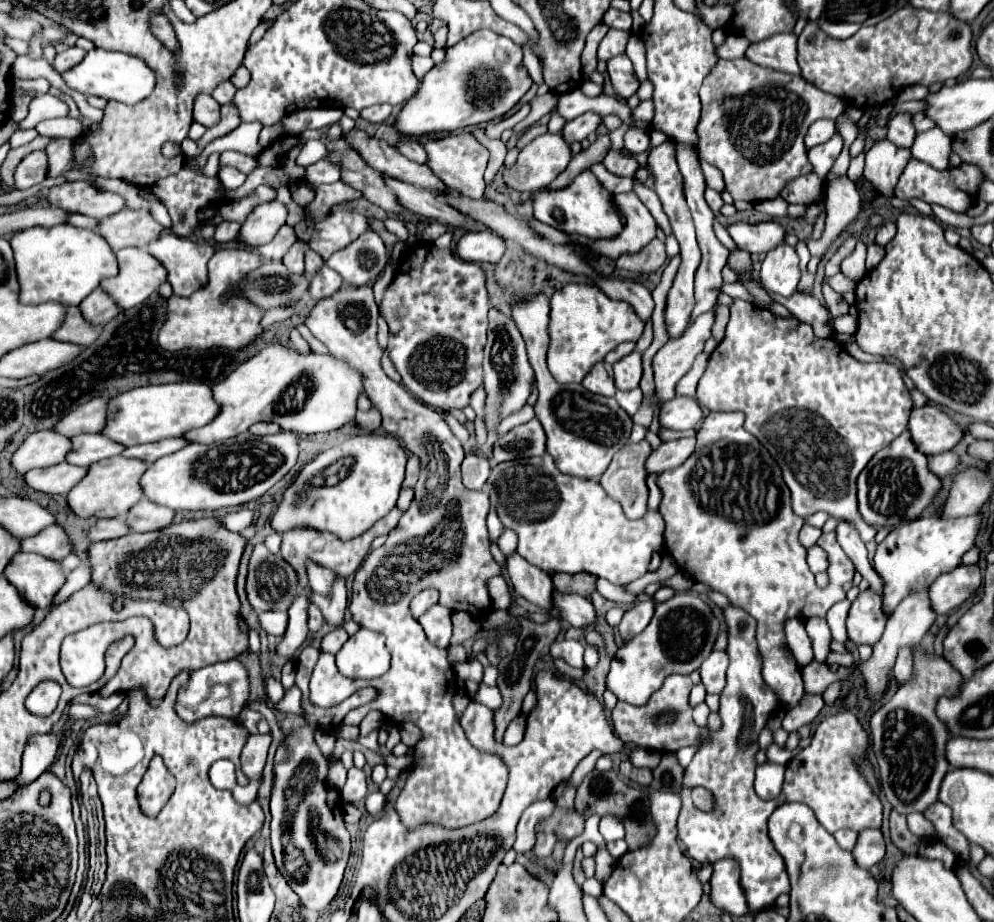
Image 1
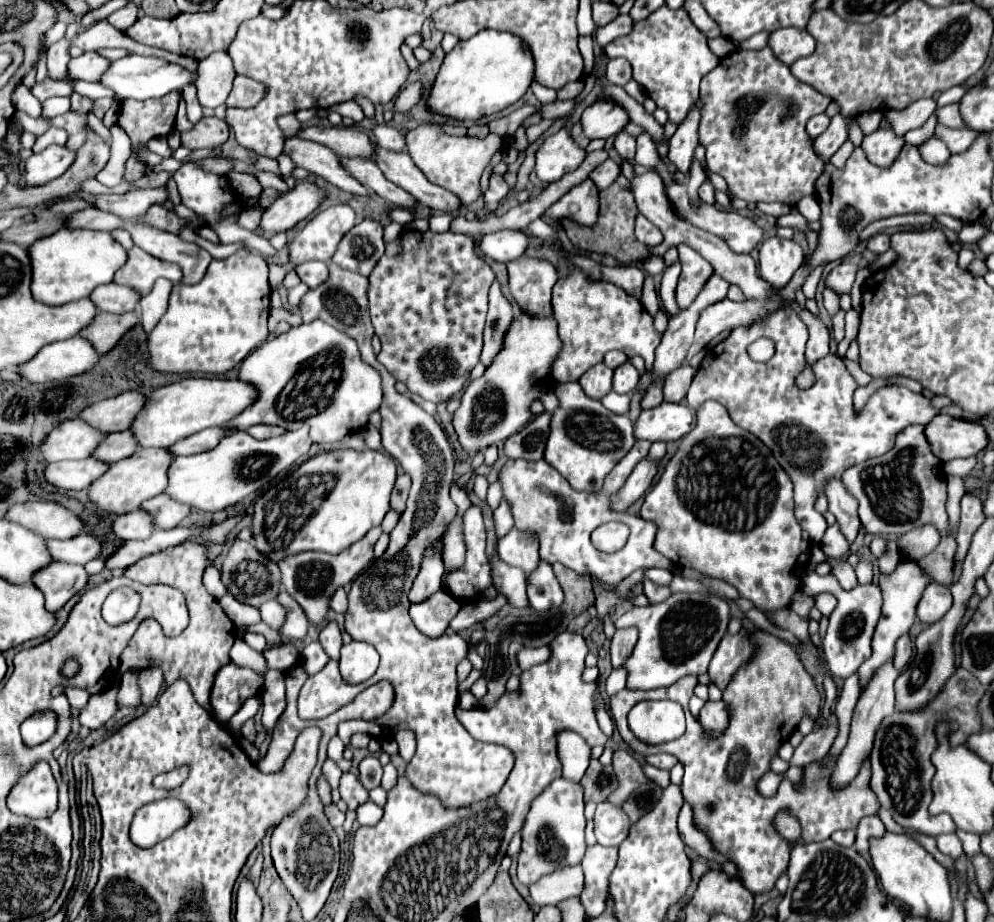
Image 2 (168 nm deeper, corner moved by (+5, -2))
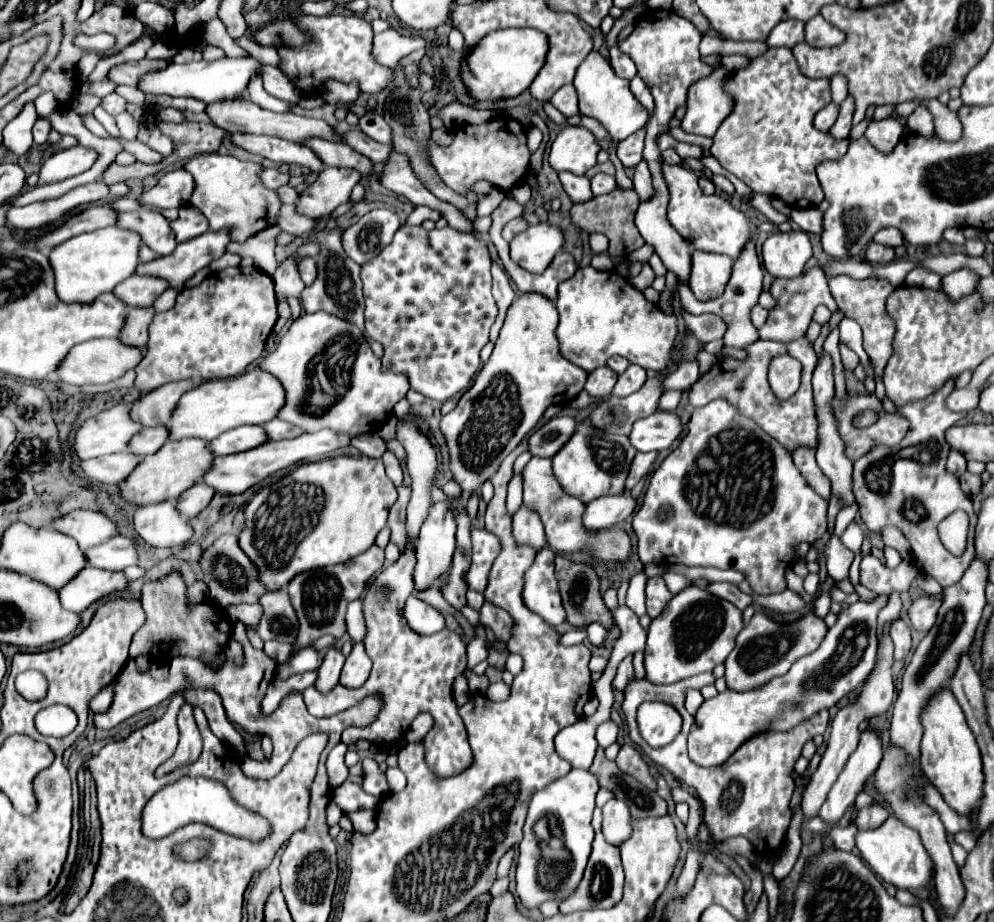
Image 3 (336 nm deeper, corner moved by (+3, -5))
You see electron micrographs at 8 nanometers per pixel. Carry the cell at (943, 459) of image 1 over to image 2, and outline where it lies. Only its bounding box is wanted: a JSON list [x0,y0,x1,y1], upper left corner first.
[943,457,977,477]

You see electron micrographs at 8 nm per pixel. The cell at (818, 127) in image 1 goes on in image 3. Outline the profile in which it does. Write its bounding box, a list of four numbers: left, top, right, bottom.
[813,104,839,132]

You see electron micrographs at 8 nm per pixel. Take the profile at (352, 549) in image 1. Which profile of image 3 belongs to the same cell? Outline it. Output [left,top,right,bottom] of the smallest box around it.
[287,544,385,650]

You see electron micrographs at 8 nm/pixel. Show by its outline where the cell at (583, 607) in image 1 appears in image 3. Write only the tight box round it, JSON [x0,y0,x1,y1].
[523,548,565,626]

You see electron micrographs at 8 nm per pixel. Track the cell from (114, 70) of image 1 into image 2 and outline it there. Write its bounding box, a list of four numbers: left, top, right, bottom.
[101,55,195,101]

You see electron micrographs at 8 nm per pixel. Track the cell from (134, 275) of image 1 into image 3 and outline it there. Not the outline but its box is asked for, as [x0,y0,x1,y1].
[135,232,229,290]

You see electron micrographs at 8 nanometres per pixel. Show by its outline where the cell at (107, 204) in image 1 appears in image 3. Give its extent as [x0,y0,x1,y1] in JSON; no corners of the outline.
[137,170,193,210]

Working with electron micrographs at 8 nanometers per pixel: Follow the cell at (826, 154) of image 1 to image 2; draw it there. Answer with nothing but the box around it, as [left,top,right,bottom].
[815,113,847,161]

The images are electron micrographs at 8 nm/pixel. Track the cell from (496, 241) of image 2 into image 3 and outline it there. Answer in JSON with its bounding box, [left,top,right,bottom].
[511,224,563,272]

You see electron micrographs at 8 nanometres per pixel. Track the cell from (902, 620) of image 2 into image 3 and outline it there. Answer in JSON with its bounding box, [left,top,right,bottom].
[803,622,895,820]

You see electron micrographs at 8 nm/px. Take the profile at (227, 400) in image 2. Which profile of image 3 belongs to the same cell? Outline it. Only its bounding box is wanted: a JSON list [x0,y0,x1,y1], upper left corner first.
[169,368,285,440]

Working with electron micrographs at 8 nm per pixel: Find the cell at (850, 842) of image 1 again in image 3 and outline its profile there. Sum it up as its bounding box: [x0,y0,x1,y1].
[829,822,857,852]

